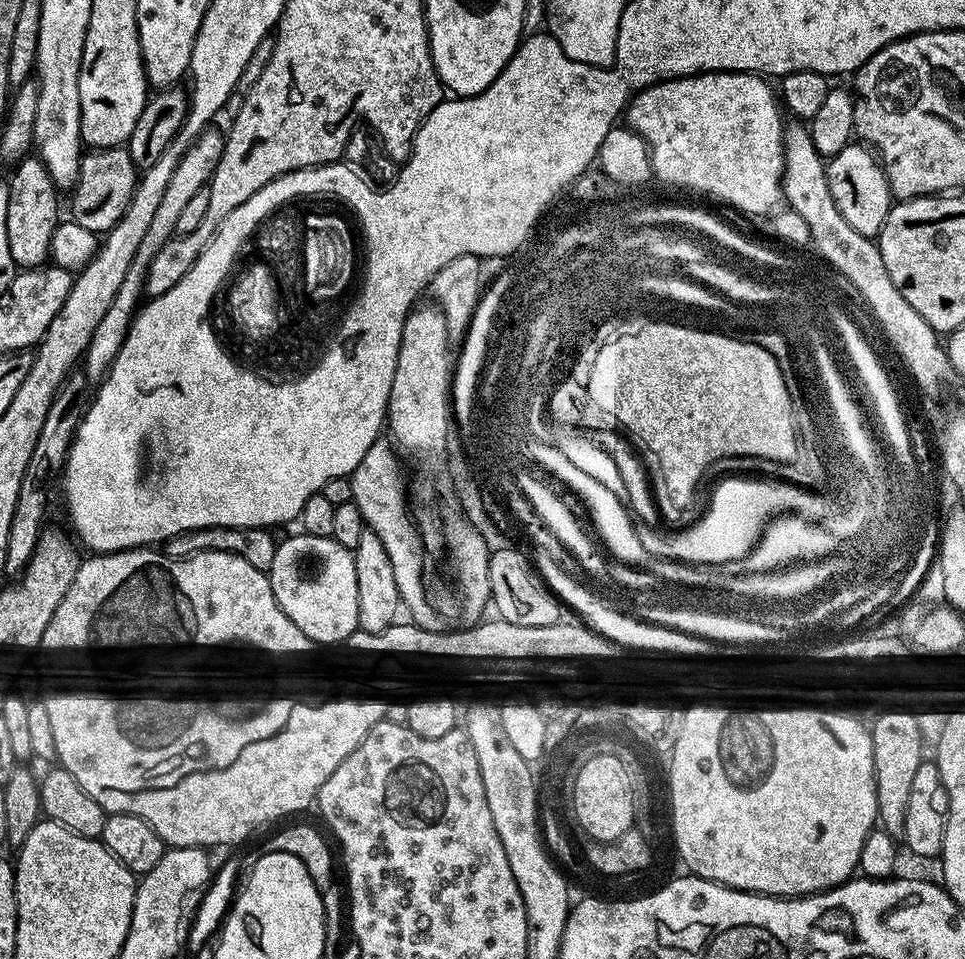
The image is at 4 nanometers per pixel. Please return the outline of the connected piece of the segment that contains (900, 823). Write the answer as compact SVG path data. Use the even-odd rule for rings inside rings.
M884 710L873 724L870 724L872 734L872 749L874 750L874 782L876 783L876 815L878 824L883 831L897 838L904 835L904 819L906 806L910 802L910 790L914 783L914 773L918 766L925 763L924 732L920 729L920 720L912 710Z

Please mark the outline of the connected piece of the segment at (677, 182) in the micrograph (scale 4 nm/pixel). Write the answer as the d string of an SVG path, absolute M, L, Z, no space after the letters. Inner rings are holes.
M701 72L698 76L677 76L665 78L660 84L635 93L628 101L626 109L626 124L633 132L637 132L649 146L648 156L652 160L652 174L664 184L673 184L676 188L693 188L696 192L705 192L716 200L725 200L733 204L740 212L749 212L752 216L764 216L777 207L776 203L782 200L782 181L784 178L784 130L786 120L780 117L782 104L767 79L751 72Z

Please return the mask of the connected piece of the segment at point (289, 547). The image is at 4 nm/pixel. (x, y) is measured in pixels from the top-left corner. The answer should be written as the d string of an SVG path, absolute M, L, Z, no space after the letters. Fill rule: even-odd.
M295 534L289 540L281 539L276 545L274 566L266 573L272 584L274 598L278 606L316 644L339 646L359 629L358 622L358 578L354 574L353 551L340 545L332 537L314 538L303 534Z

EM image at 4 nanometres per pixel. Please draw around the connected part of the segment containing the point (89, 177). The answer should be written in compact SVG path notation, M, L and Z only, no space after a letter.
M127 147L98 148L85 151L80 157L78 178L70 189L70 195L72 195L71 219L76 220L78 226L86 226L86 230L97 234L107 234L107 232L116 225L118 218L122 218L122 214L126 210L126 206L130 202L130 198L136 189L137 179L138 169L136 163L130 158Z

